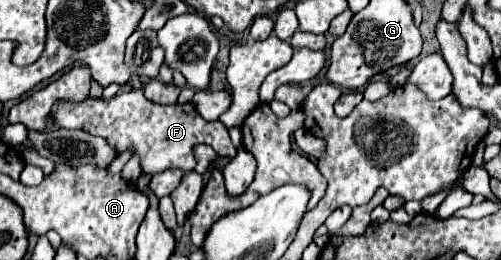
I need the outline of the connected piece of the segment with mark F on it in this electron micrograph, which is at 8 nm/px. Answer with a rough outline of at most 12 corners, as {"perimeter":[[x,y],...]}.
{"perimeter":[[140,91],[58,103],[62,129],[132,147],[142,171],[192,171],[194,147],[232,159],[228,129],[194,103]]}

